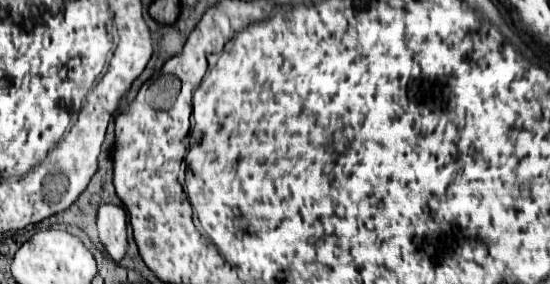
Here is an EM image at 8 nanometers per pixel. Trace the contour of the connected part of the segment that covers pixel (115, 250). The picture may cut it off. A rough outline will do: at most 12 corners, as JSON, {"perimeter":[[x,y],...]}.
{"perimeter":[[103,203],[99,239],[113,261],[125,255],[125,209]]}

